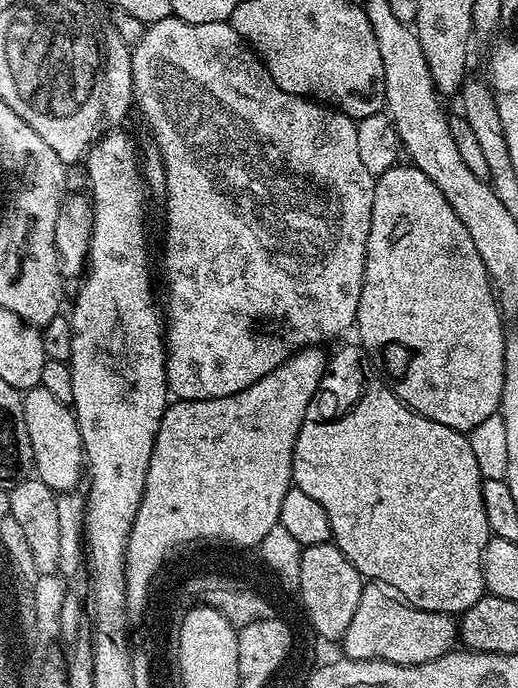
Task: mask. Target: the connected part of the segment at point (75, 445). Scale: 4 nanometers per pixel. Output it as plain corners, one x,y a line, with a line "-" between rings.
29,388
22,396
22,418
26,418
26,434
34,446
35,479
46,482
54,493
71,492
86,468
84,443
76,425
75,411
58,402
45,388

